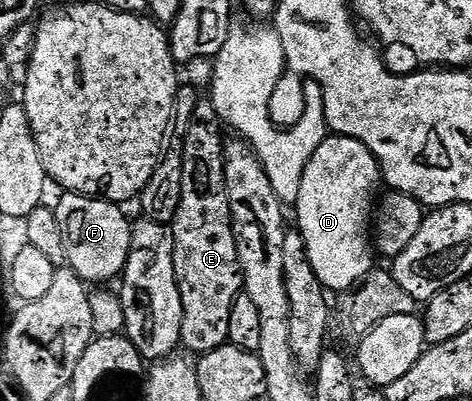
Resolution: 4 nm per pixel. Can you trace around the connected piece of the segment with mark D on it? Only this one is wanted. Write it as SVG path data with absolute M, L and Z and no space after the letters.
M328 134L309 165L305 165L301 193L293 211L299 214L297 229L305 237L313 273L317 273L328 292L350 292L373 270L373 208L382 183L379 162L370 149L353 137Z

